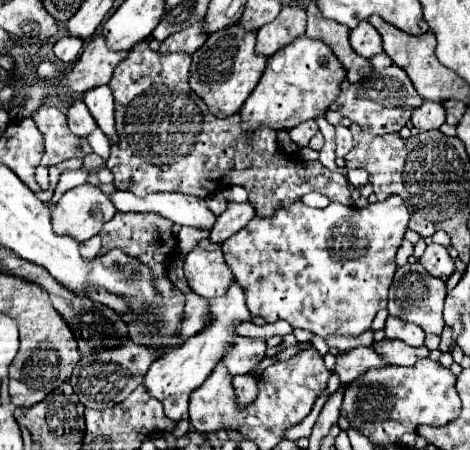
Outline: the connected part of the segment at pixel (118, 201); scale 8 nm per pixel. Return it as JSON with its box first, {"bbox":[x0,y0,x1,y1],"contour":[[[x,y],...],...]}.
{"bbox":[111,191,217,231],"contour":[[[117,191],[111,199],[117,211],[159,213],[161,217],[177,225],[193,225],[205,231],[211,231],[217,219],[207,207],[205,199],[185,193],[153,193],[153,195],[137,197],[129,191]]]}

